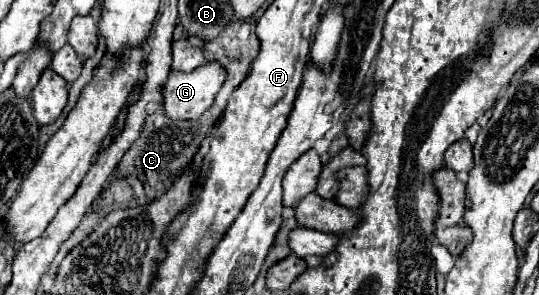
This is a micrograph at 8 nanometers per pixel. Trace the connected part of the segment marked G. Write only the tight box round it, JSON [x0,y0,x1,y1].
[162,62,226,120]

